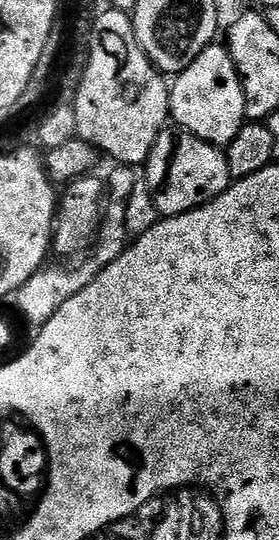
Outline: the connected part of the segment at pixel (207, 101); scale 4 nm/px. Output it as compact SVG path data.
M224 44L208 45L183 72L176 74L169 90L169 111L172 120L186 133L207 143L227 147L241 126L246 124L243 87L235 63Z

